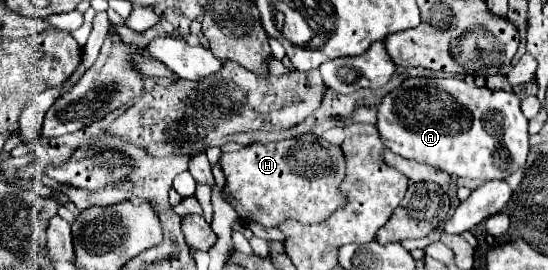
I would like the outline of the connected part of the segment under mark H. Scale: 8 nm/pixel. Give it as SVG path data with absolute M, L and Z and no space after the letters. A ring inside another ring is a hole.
M303 135L299 139L287 139L269 145L249 145L237 153L225 153L221 157L221 165L227 179L225 195L229 201L233 201L235 211L241 213L241 219L249 213L265 227L277 227L289 217L305 225L319 223L325 221L339 205L343 205L343 195L339 193L339 183L345 177L343 153L339 147L323 139L315 139L313 135Z

